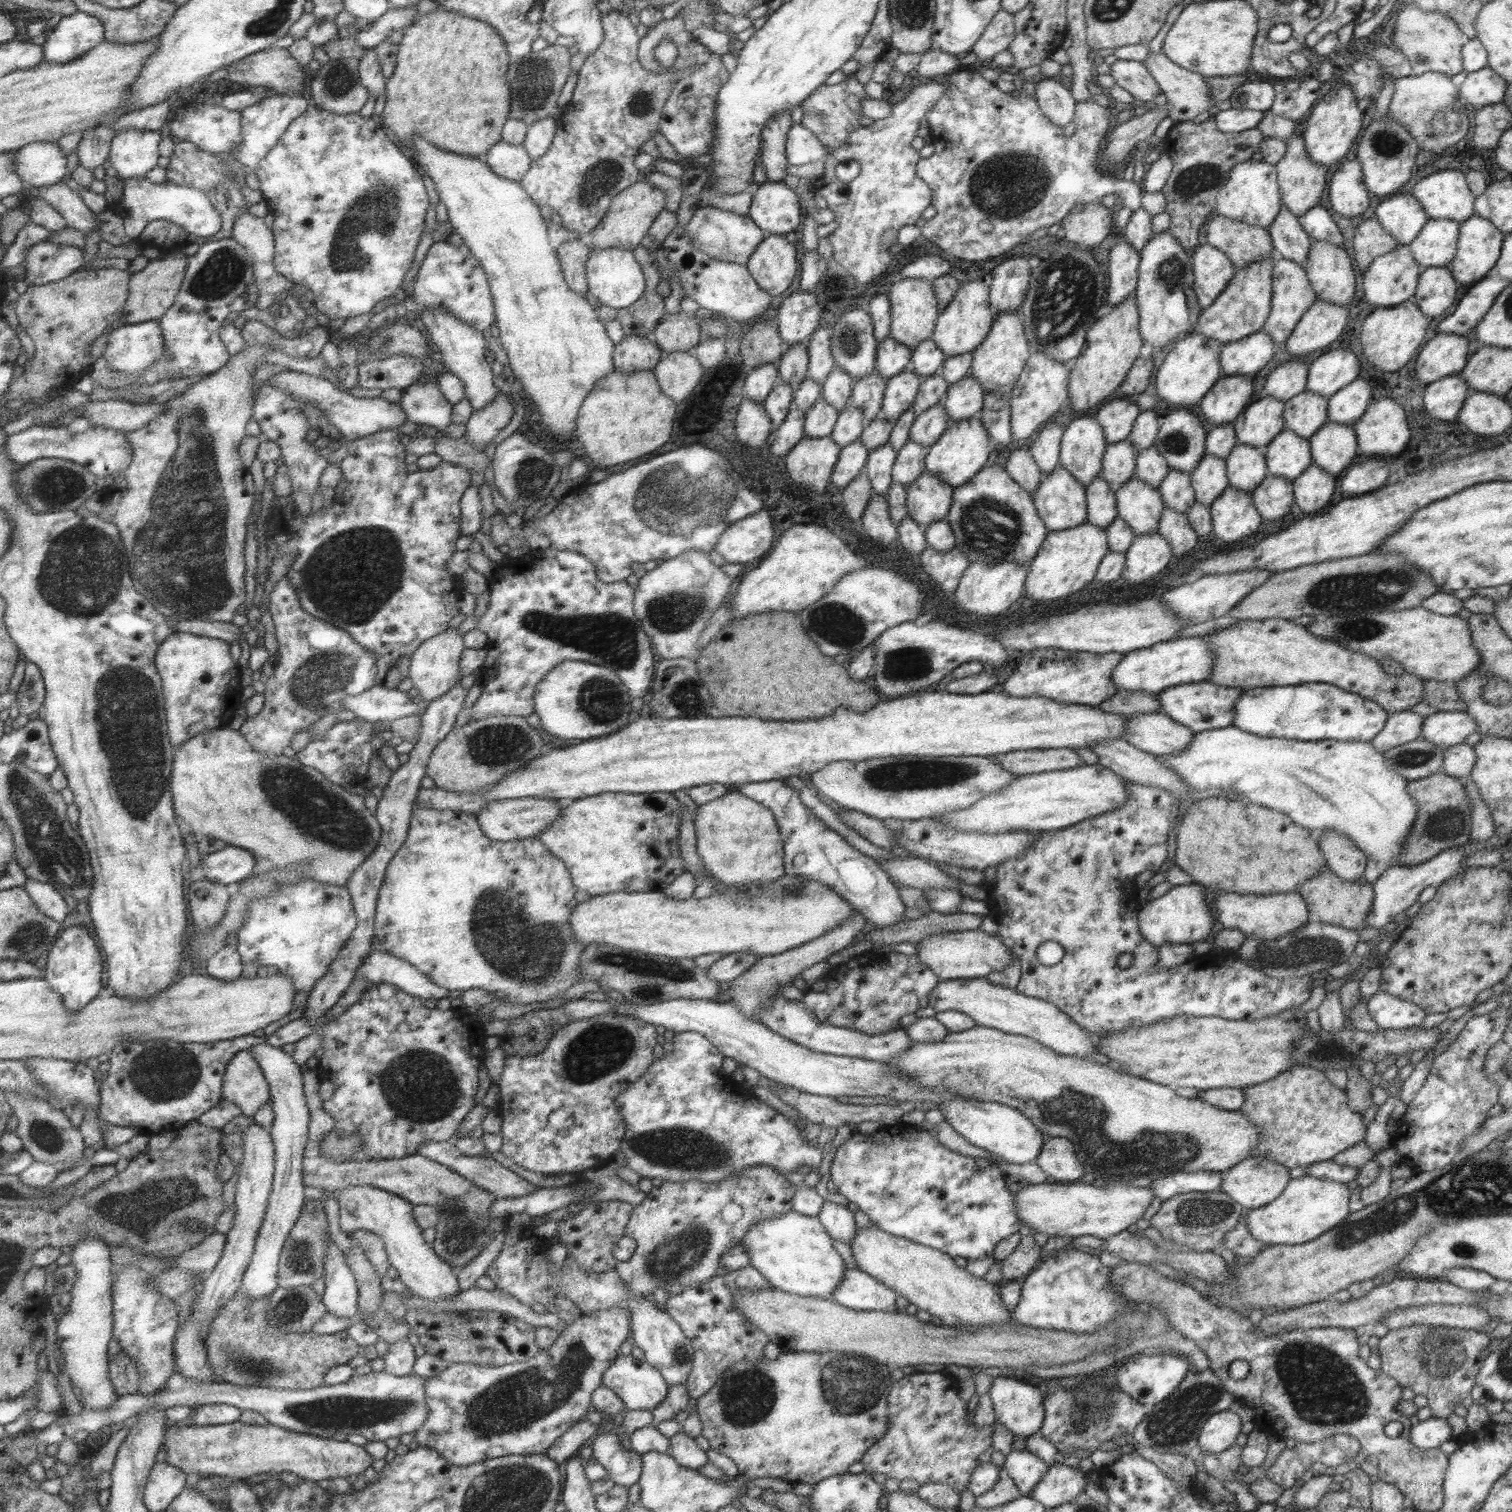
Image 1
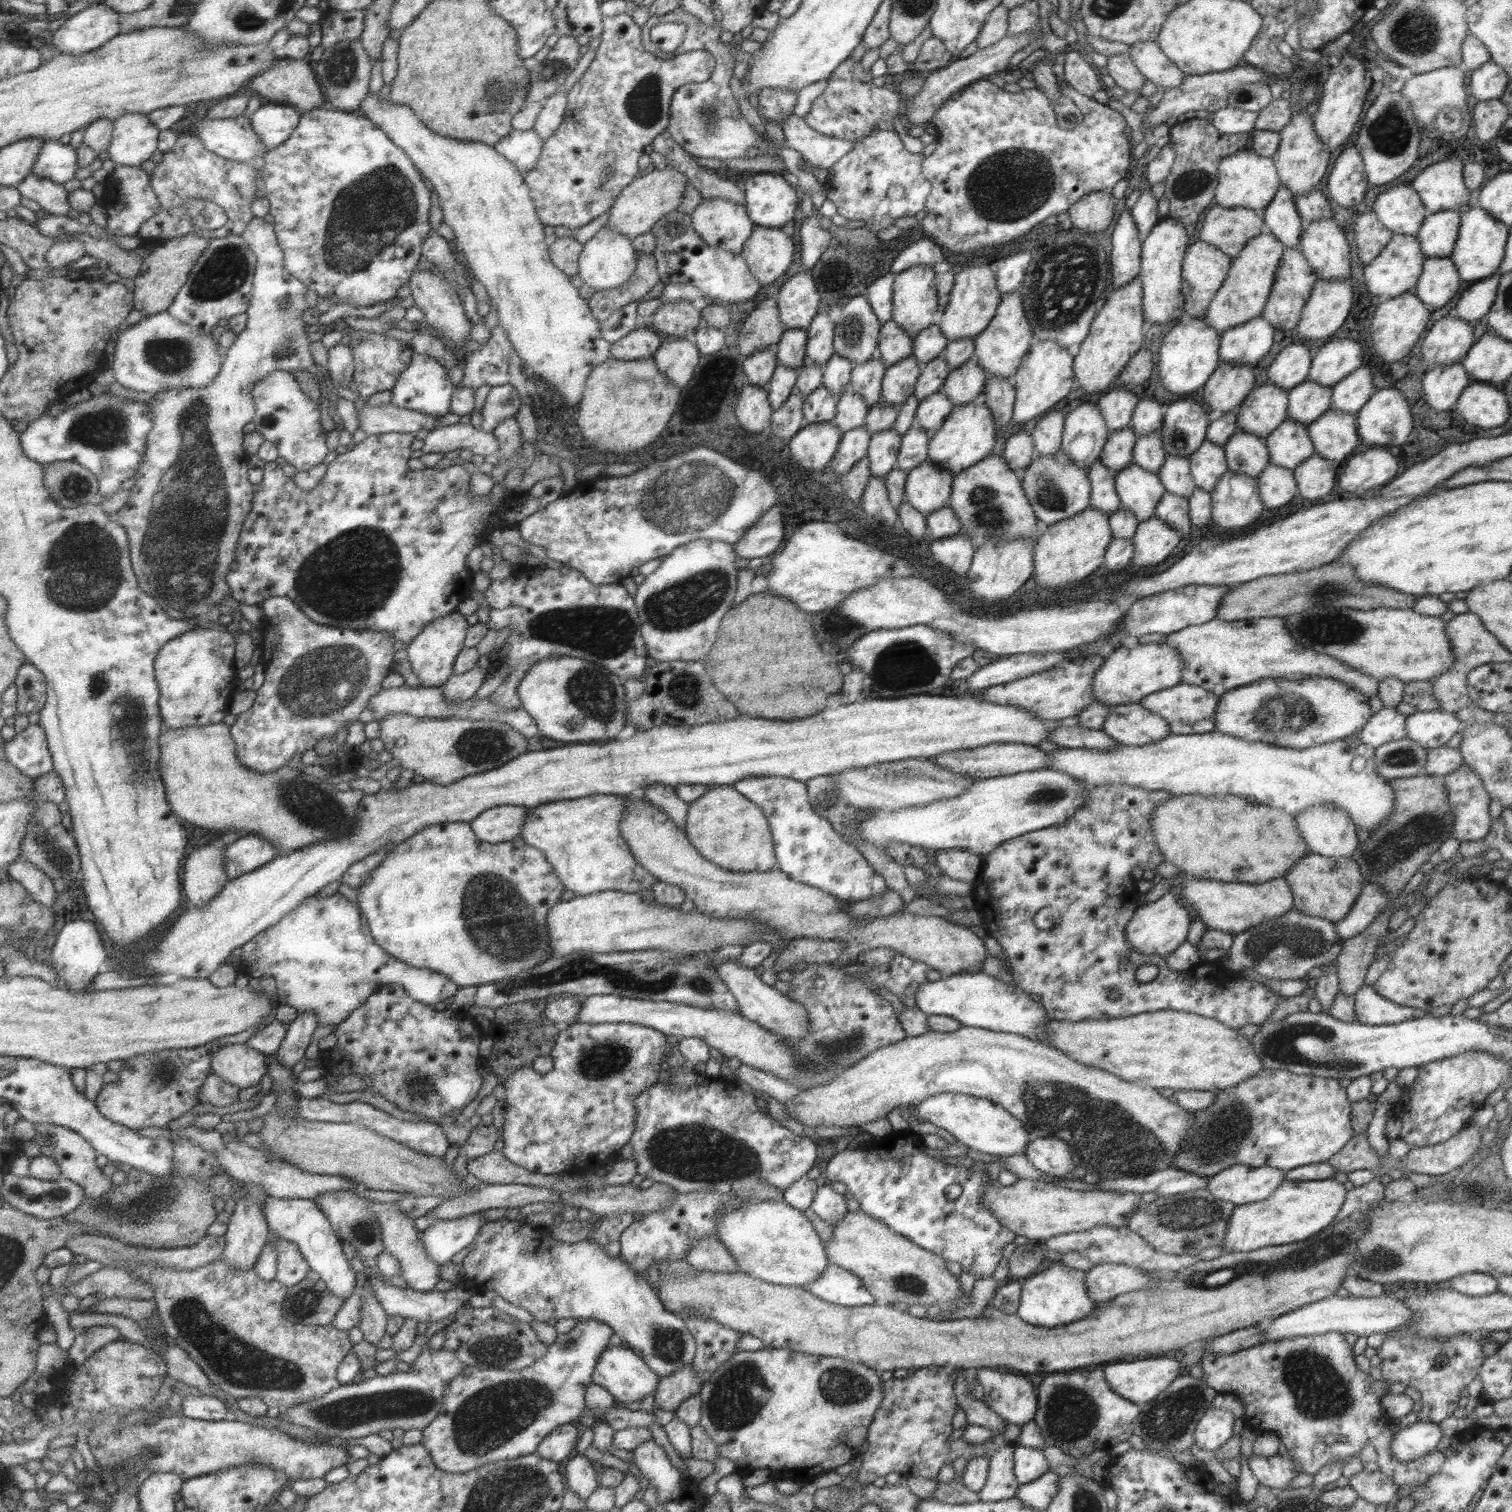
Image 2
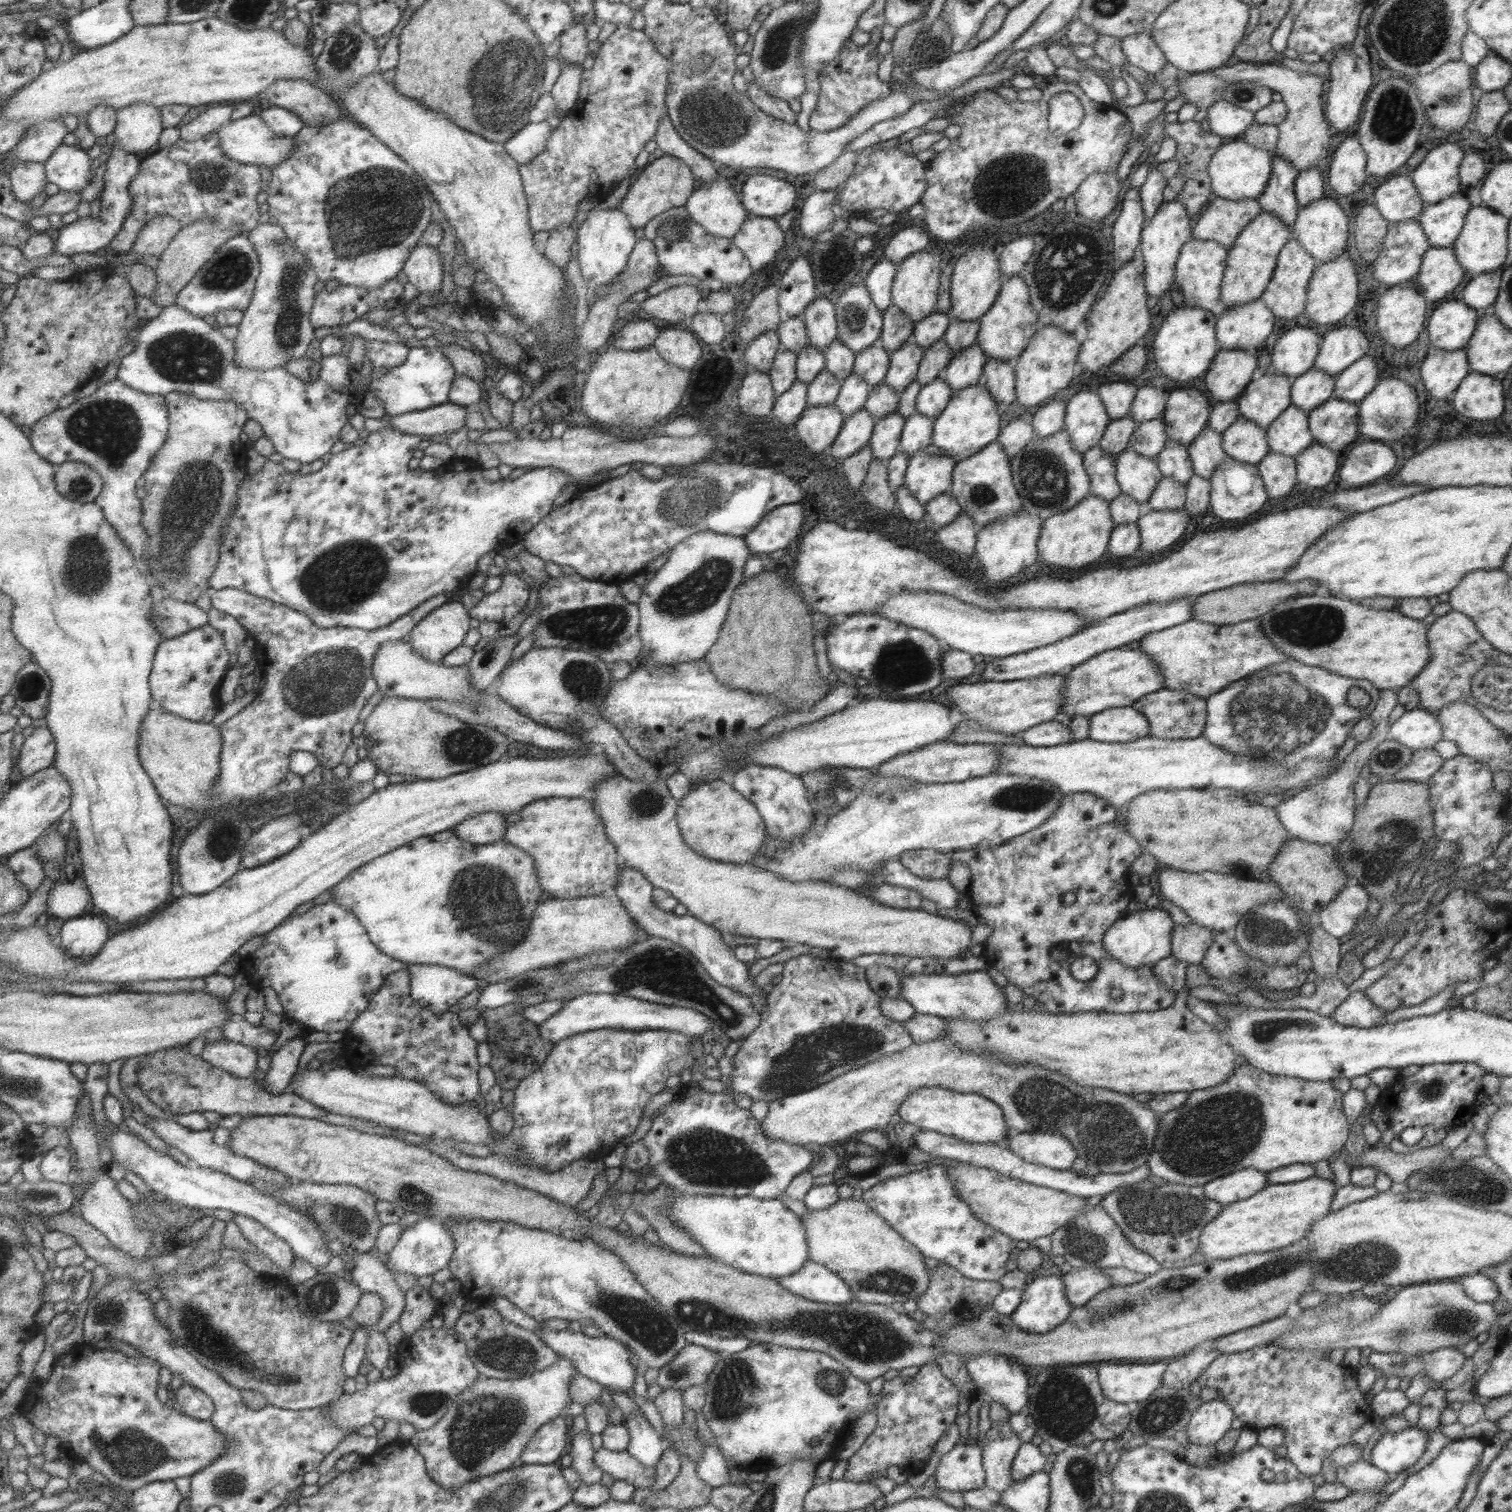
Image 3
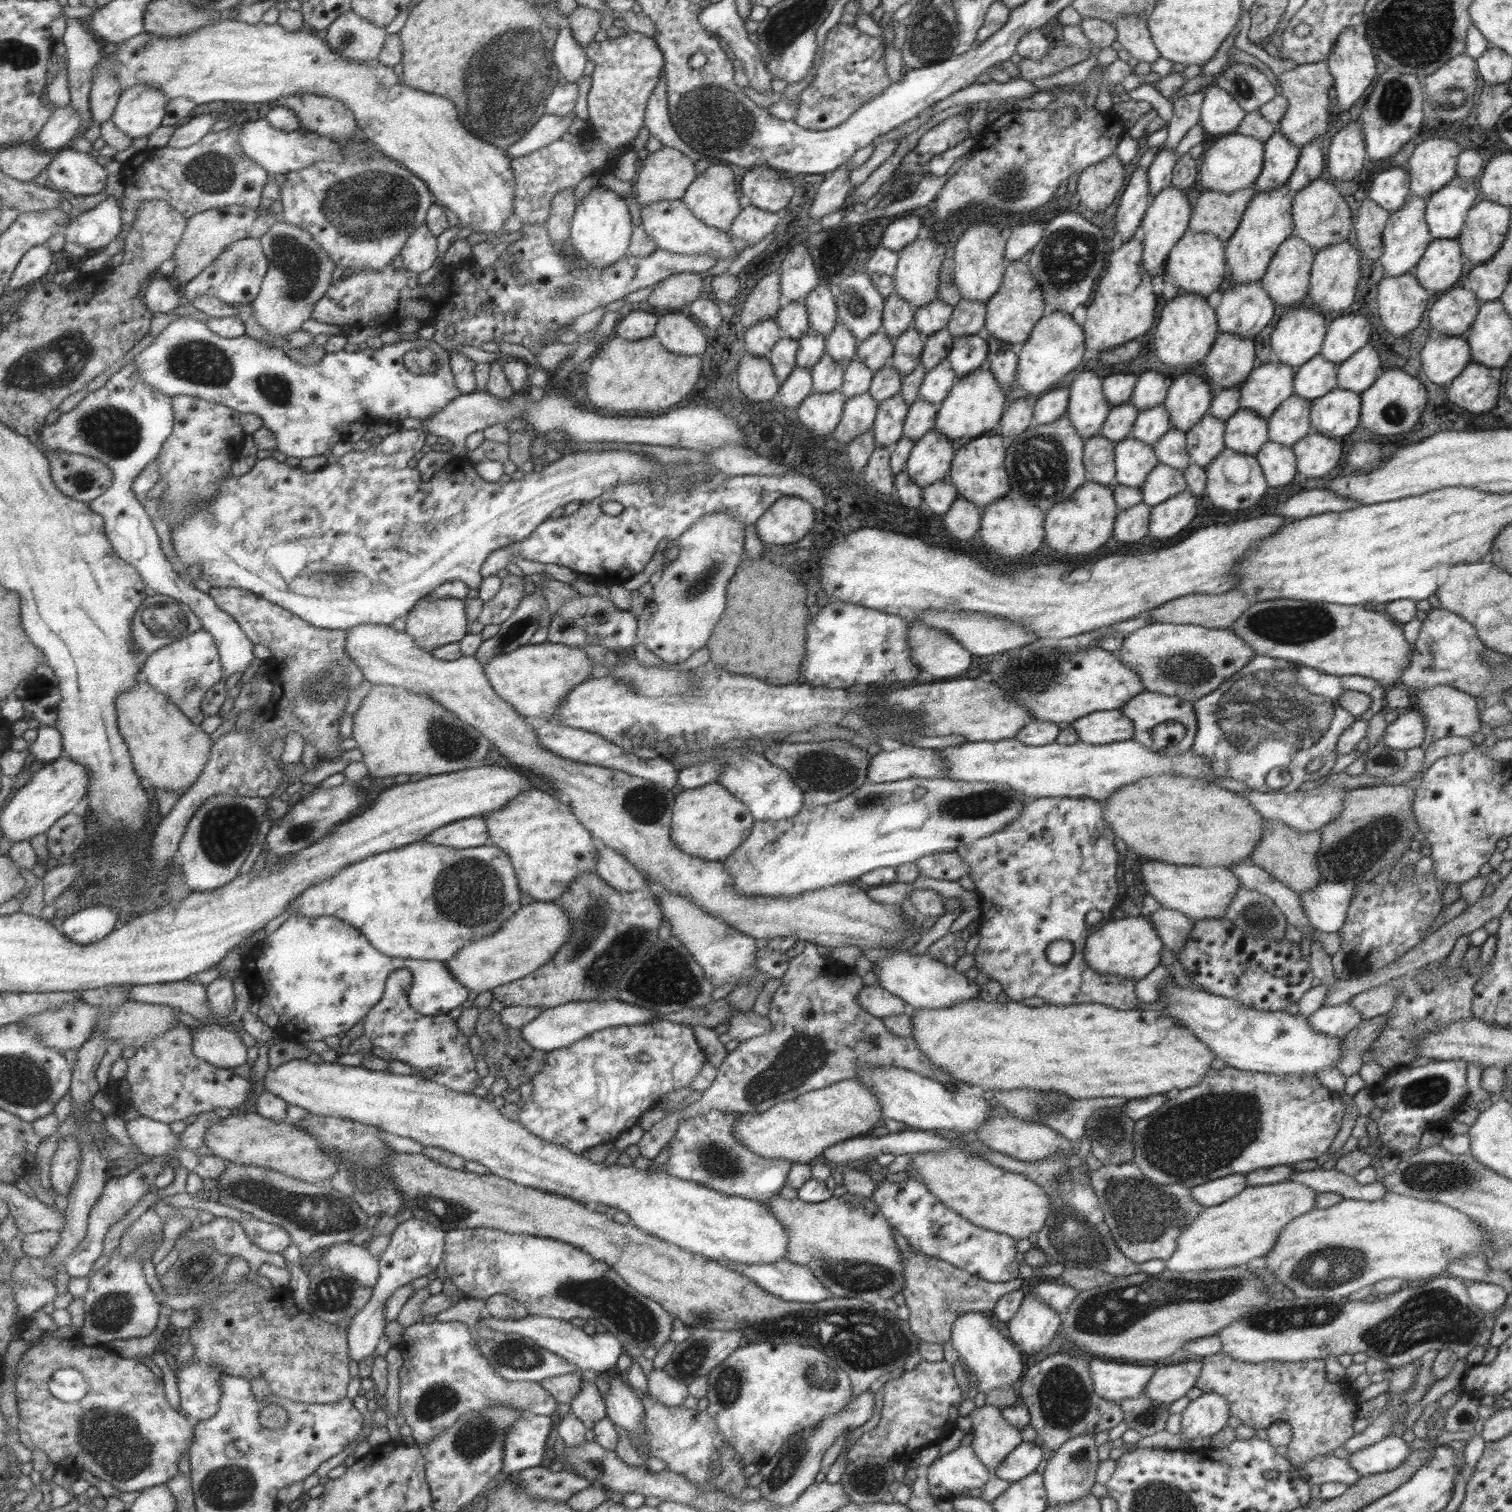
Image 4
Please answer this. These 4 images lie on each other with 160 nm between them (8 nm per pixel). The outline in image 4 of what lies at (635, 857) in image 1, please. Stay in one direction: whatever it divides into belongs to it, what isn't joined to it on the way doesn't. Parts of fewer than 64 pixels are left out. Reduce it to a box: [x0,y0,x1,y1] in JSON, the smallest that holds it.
[484,787,598,901]

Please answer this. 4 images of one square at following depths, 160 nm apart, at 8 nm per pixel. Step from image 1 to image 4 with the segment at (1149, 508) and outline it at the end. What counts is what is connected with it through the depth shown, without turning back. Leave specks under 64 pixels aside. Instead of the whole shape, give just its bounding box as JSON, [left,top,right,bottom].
[1114,437,1157,488]

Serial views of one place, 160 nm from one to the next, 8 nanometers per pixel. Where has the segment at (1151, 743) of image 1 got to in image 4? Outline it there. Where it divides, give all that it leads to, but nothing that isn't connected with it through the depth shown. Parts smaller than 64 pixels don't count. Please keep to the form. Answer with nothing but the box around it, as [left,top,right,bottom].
[1070,710,1133,745]

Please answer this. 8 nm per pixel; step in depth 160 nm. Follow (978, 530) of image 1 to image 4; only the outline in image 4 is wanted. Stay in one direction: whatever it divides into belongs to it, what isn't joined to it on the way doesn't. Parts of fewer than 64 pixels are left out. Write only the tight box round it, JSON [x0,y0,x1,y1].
[947,433,1011,508]

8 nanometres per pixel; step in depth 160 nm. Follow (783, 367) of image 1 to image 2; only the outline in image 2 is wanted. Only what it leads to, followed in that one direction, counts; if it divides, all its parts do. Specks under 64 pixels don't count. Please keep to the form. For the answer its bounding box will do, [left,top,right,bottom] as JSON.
[773,329,806,370]

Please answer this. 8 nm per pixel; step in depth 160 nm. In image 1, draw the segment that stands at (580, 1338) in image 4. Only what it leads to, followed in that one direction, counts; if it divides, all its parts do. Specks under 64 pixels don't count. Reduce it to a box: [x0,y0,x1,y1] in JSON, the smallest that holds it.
[601,1354,668,1410]

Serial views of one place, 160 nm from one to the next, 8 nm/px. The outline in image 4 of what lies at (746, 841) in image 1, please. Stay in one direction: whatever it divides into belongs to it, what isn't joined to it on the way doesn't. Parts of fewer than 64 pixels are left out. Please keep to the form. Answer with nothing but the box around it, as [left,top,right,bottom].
[670,783,754,861]

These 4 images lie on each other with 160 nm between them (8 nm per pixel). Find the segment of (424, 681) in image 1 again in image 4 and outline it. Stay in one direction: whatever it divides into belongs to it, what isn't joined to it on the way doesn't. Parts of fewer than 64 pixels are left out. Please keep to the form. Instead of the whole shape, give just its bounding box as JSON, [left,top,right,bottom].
[404,596,467,652]

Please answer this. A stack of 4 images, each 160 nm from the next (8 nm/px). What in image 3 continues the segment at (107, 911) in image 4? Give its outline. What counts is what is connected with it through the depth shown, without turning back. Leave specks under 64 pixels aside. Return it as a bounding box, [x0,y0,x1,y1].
[61,912,109,960]

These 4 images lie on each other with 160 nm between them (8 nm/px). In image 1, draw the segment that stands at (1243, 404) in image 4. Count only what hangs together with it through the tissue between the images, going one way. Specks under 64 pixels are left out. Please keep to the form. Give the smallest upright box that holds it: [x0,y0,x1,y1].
[1231,394,1284,451]

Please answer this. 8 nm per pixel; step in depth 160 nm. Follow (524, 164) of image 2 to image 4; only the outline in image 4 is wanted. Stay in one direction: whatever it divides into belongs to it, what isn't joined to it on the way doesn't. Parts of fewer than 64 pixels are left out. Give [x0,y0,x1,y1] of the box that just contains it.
[506,111,575,157]

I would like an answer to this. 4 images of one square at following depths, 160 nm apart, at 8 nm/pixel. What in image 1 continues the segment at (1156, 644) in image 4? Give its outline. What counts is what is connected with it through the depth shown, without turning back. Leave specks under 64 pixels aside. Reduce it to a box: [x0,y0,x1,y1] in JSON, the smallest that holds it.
[1202,620,1423,713]

